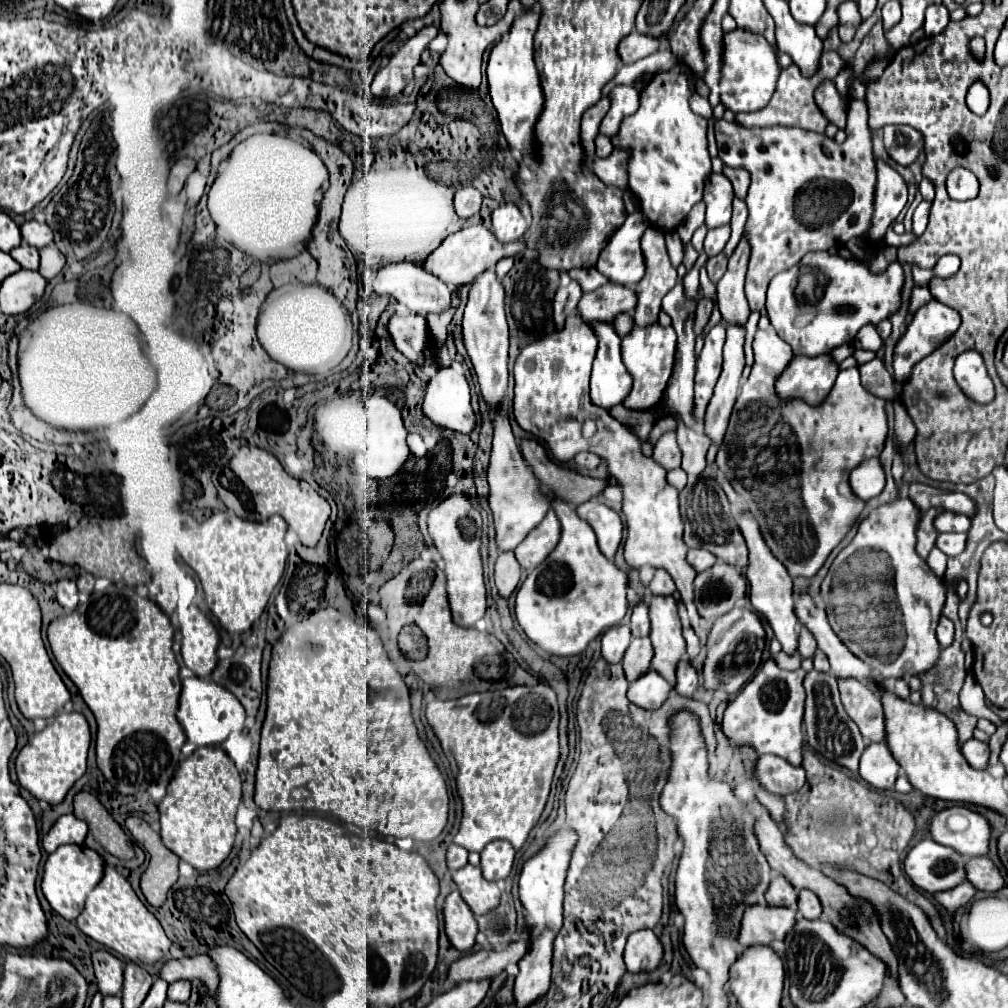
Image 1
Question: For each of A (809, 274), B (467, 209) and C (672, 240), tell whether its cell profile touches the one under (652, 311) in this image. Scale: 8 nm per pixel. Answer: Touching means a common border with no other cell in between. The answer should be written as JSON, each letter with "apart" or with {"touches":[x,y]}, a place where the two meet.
{"A":"apart","B":"apart","C":{"touches":[667,253]}}

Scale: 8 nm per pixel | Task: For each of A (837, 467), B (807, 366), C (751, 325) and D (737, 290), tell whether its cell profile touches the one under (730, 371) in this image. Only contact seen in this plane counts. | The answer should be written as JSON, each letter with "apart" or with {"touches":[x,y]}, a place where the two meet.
{"A":{"touches":[731,414]},"B":"apart","C":{"touches":[744,354]},"D":{"touches":[735,325]}}

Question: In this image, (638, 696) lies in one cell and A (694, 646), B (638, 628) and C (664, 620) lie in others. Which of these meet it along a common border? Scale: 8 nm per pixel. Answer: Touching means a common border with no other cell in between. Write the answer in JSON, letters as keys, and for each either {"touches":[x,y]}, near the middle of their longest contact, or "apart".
{"A":"apart","B":"apart","C":{"touches":[662,676]}}

